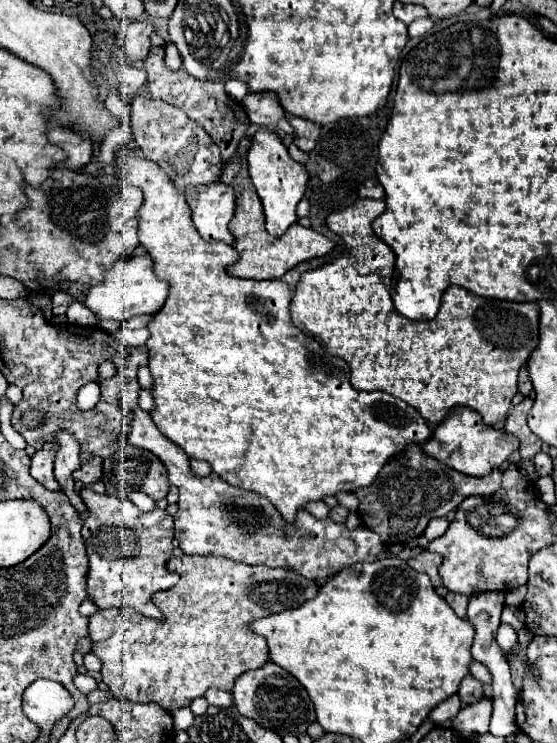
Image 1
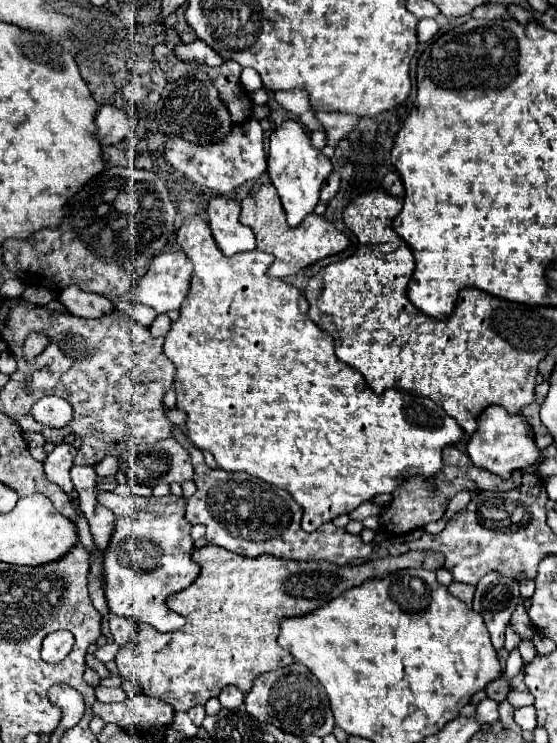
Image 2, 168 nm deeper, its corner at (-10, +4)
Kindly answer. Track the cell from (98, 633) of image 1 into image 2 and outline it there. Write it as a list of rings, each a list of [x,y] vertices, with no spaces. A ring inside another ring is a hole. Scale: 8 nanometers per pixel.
[[[110,616],[110,630],[112,630],[112,638],[114,642],[122,648],[126,646],[130,640],[134,640],[134,636],[138,634],[138,626],[122,616]]]

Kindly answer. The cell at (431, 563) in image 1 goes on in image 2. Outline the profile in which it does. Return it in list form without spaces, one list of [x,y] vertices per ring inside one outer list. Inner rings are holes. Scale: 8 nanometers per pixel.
[[[212,544],[194,550],[192,558],[202,568],[200,576],[194,580],[192,586],[168,598],[168,608],[182,614],[186,618],[186,624],[180,630],[168,632],[168,634],[160,634],[146,624],[138,624],[140,630],[138,630],[136,640],[132,640],[128,646],[124,646],[116,654],[116,666],[124,680],[136,680],[142,686],[142,692],[146,696],[168,702],[176,710],[182,710],[182,712],[188,712],[196,704],[206,704],[210,698],[218,696],[222,688],[226,686],[236,686],[242,694],[248,694],[258,674],[290,666],[294,658],[290,656],[290,652],[280,648],[276,642],[282,618],[306,616],[314,612],[316,608],[328,604],[330,600],[338,598],[346,590],[364,584],[370,578],[386,578],[392,572],[404,570],[404,568],[438,570],[442,568],[442,562],[444,562],[444,556],[440,552],[410,550],[400,556],[376,558],[364,564],[338,566],[326,560],[294,562],[294,560],[284,560],[284,558],[276,558],[270,554],[246,558],[246,556],[228,552],[224,548],[212,546]]]

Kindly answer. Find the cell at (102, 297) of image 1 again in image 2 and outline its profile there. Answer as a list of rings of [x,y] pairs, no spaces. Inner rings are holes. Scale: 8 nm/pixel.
[[[162,252],[162,254],[152,258],[148,272],[136,282],[134,292],[132,292],[132,300],[150,306],[156,312],[180,310],[182,302],[186,300],[186,296],[190,292],[192,272],[194,272],[194,268],[192,268],[192,264],[184,252]]]

